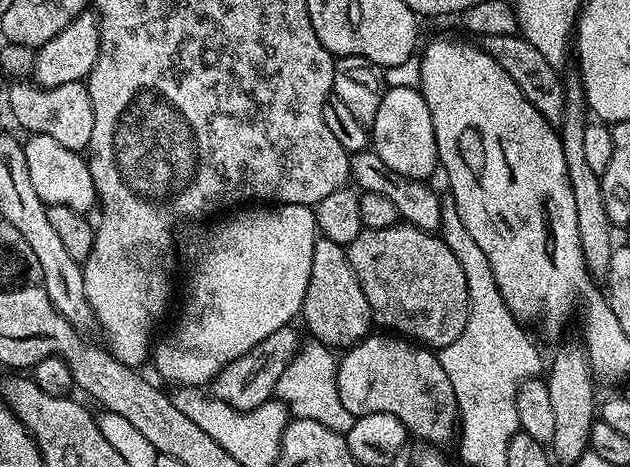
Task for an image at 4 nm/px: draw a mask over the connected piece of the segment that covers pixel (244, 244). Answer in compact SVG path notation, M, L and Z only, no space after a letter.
M279 204L274 208L239 208L234 212L228 213L227 216L228 218L224 222L219 222L216 226L209 227L204 234L197 235L188 244L187 258L191 261L191 267L187 270L187 299L183 302L183 311L179 314L179 323L176 324L175 331L172 334L165 335L163 339L160 337L153 346L153 362L155 358L156 372L165 381L171 382L170 384L175 386L203 388L206 387L203 386L206 382L207 385L214 383L215 377L233 360L237 360L237 356L249 352L254 346L261 344L261 340L265 340L273 332L277 332L283 326L288 325L292 321L291 317L294 314L296 317L303 308L305 288L309 284L309 272L313 264L313 244L317 237L314 209L309 206L302 206L301 204Z

